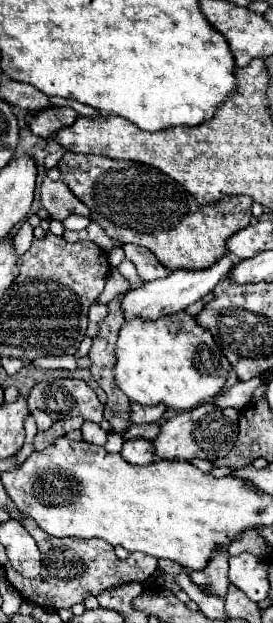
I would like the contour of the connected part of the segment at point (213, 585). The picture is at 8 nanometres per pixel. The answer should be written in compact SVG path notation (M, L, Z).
M215 549L213 557L209 559L209 565L205 565L207 569L199 569L199 571L191 571L191 579L201 585L205 591L209 593L217 593L222 599L226 599L228 586L230 581L228 578L228 558L229 553L225 549Z

